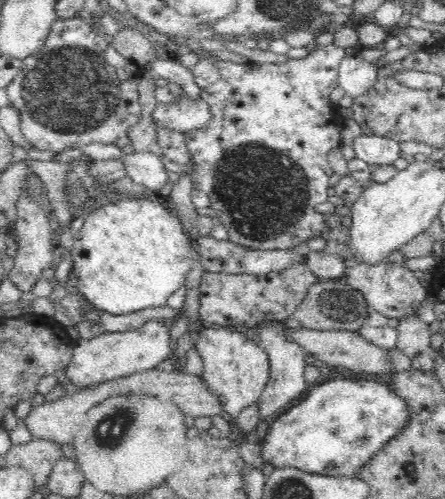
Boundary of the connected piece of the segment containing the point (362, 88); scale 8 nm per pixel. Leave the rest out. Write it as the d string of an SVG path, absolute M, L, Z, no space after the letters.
M360 48L355 50L354 54L344 54L337 70L338 85L353 100L366 94L370 86L374 84L376 76L376 63L365 60L362 57Z

